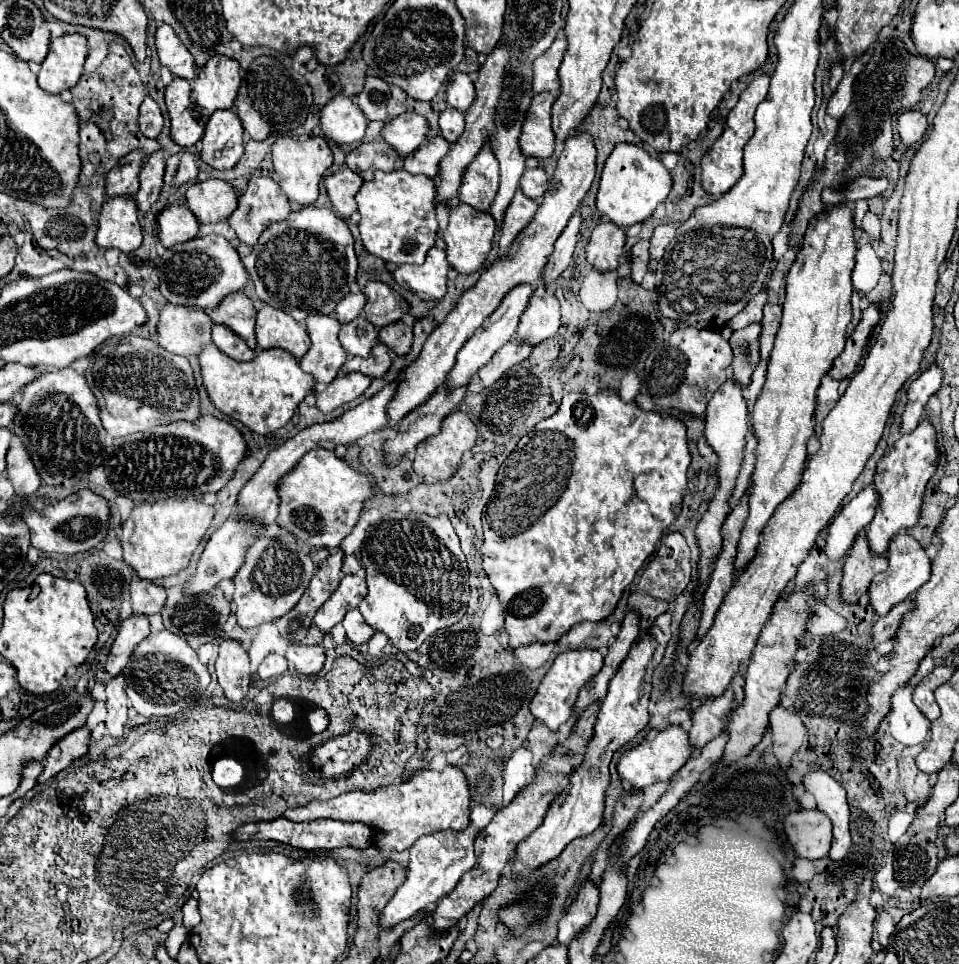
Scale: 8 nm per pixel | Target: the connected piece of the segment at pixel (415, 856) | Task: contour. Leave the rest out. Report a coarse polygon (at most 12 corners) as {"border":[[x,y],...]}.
{"border":[[474,827],[422,835],[382,929],[438,903],[476,863]]}

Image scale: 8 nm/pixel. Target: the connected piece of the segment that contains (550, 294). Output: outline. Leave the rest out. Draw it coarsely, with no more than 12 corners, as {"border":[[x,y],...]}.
{"border":[[544,279],[520,317],[518,341],[538,345],[560,327],[560,301]]}

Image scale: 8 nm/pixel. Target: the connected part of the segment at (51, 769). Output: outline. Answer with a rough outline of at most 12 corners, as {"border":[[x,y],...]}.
{"border":[[88,725],[58,739],[44,759],[46,783],[90,747]]}

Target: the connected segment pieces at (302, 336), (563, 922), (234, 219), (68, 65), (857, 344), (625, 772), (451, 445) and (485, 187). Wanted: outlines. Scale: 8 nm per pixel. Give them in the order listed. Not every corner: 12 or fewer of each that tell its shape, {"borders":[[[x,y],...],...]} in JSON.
{"borders":[[[264,305],[256,317],[260,349],[302,357],[310,339],[288,313]],[[586,879],[558,921],[558,943],[568,945],[598,909],[598,887]],[[254,177],[228,223],[254,245],[290,203],[272,177]],[[60,35],[42,61],[38,85],[72,89],[88,55],[86,37]],[[880,307],[862,313],[856,331],[846,339],[844,351],[828,371],[842,381],[856,371]],[[666,725],[618,761],[624,783],[670,781],[694,757],[688,731]],[[454,411],[438,435],[418,443],[414,471],[438,481],[454,475],[476,443],[470,417]],[[486,143],[464,169],[458,199],[490,211],[500,169]]]}

